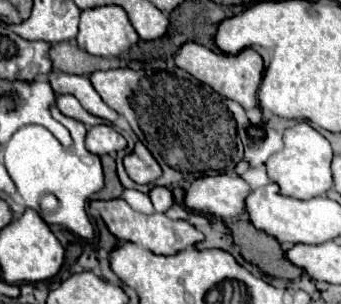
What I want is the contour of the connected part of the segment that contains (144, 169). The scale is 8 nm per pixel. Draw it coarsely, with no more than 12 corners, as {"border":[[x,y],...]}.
{"border":[[123,161],[135,183],[151,183],[161,175],[159,163]]}

